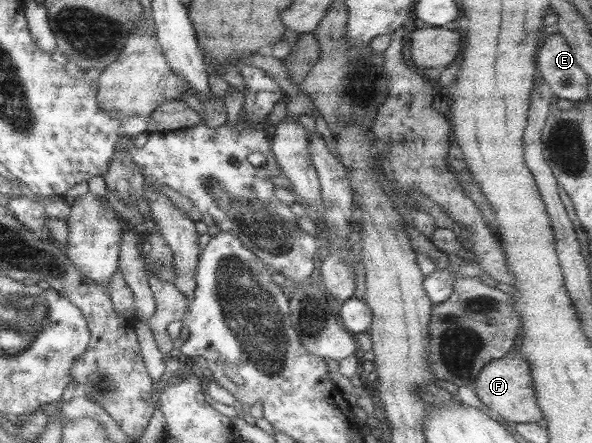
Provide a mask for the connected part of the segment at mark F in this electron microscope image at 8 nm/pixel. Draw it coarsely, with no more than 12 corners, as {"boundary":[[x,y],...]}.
{"boundary":[[515,353],[476,377],[479,401],[508,424],[543,419],[531,367]]}

